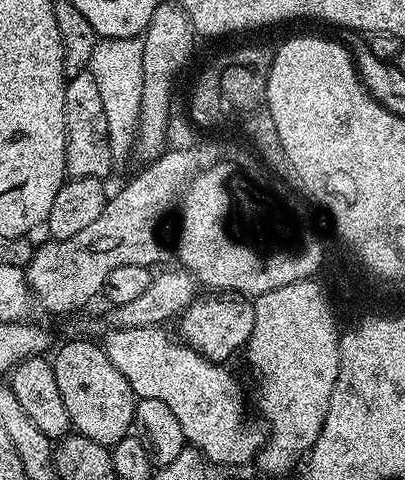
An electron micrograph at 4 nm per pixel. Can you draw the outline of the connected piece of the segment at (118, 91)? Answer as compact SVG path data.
M97 39L94 54L90 58L87 71L94 74L94 82L98 82L98 91L102 93L102 107L106 113L106 130L110 134L110 154L113 161L133 159L138 130L138 114L142 110L142 46L143 39L105 40Z

